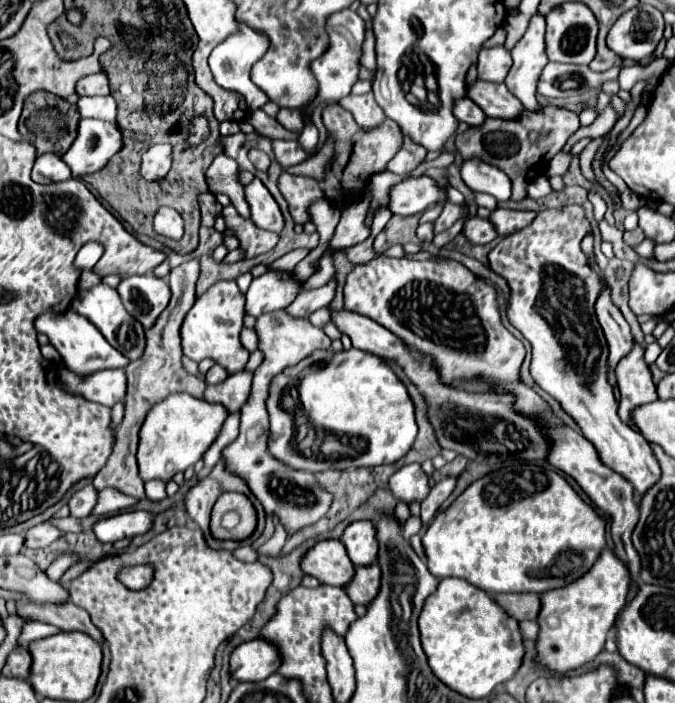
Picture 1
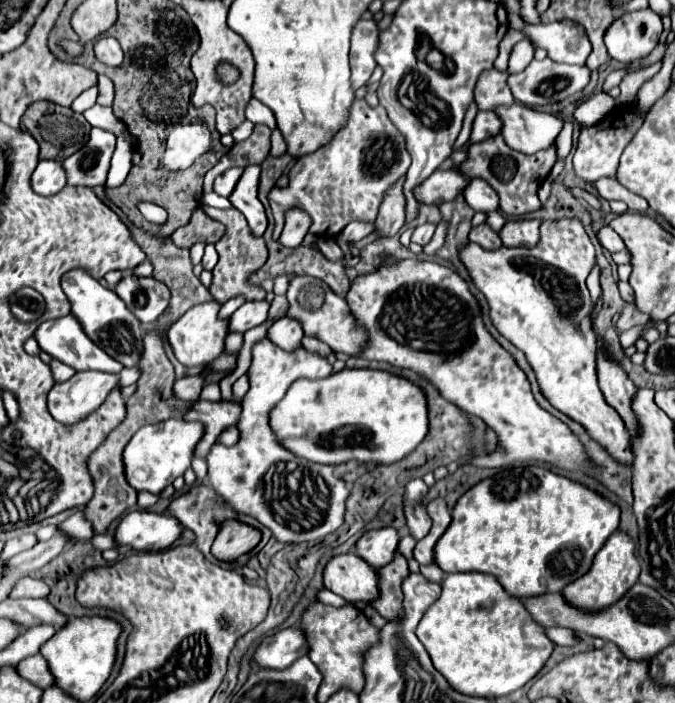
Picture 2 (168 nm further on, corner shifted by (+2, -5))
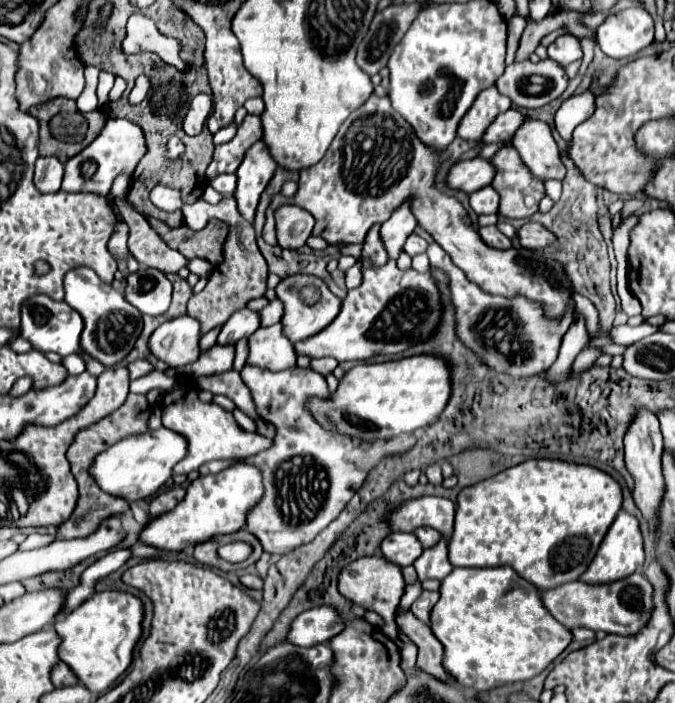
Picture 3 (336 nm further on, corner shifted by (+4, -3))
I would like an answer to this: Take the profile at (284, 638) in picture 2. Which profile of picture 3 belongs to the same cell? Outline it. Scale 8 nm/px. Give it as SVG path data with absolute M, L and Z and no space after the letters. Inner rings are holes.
M319 606L319 608L305 610L303 614L299 614L293 620L287 640L295 646L315 646L315 644L321 644L321 642L329 642L339 632L343 632L343 618L337 612L337 608L335 606Z

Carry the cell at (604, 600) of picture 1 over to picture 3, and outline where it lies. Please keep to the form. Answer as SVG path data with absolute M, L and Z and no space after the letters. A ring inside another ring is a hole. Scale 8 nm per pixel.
M621 510L615 518L615 522L611 524L609 532L605 534L593 562L589 564L587 572L579 578L587 584L607 584L607 582L615 582L621 578L627 578L629 574L633 574L637 568L641 568L645 562L645 552L643 552L643 536L639 530L639 520L631 514L627 514L625 510Z

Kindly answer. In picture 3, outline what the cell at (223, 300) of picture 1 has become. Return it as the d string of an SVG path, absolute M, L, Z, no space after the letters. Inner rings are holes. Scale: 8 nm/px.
M179 316L163 322L149 338L149 350L171 368L187 366L199 358L199 322L191 316Z

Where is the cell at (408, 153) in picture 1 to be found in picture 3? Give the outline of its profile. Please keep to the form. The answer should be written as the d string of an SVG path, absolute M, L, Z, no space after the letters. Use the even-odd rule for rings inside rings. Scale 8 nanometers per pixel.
M373 226L363 244L361 264L367 268L367 266L383 266L385 262L387 262L387 252L379 238L379 226Z

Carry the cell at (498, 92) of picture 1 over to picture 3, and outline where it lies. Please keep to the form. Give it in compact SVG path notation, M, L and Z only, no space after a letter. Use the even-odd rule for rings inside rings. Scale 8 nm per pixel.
M527 118L525 124L515 132L513 146L519 150L521 160L531 170L531 174L543 182L555 178L565 178L565 166L559 156L559 148L553 142L551 130L541 120Z

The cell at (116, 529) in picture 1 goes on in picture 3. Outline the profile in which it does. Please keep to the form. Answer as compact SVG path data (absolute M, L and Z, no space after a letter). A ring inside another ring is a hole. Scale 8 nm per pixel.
M235 464L219 474L199 476L197 480L189 482L185 498L167 514L151 520L143 532L139 534L143 544L155 546L165 552L185 550L189 546L197 546L209 542L221 534L233 534L245 528L247 510L259 504L263 498L263 478L261 470L251 464Z

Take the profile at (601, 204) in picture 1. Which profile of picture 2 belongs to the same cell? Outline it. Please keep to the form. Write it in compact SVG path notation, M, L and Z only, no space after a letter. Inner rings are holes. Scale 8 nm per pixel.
M609 225L602 227L596 236L600 244L610 253L618 252L625 248L621 237Z

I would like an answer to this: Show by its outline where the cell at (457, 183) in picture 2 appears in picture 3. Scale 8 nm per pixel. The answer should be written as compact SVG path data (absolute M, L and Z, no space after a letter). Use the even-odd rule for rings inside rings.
M473 158L473 160L457 162L449 172L447 184L449 188L471 194L475 190L481 190L483 186L489 186L493 178L495 178L493 162L485 158Z

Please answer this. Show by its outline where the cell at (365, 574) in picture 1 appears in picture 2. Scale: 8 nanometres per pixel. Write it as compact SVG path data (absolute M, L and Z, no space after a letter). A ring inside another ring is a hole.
M397 552L395 560L391 560L387 566L377 570L379 596L377 600L373 600L371 606L385 620L393 620L401 614L401 580L405 578L405 574L409 574L409 568L401 552Z

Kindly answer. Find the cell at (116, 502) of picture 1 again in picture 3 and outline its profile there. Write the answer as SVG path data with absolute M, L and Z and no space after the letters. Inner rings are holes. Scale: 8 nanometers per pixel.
M33 534L25 542L19 544L19 550L31 550L31 548L37 548L37 546L45 546L45 544L53 542L53 540L55 540L55 536L39 536L39 534Z

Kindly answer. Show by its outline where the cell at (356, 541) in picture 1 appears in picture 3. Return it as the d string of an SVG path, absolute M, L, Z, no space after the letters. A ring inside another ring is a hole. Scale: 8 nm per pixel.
M395 532L381 542L381 552L383 552L383 558L387 558L389 562L397 566L409 566L419 558L419 554L423 552L423 546L415 538L415 534Z

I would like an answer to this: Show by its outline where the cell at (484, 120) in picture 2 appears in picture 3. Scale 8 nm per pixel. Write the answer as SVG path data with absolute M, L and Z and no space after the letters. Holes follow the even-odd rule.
M511 108L511 110L499 114L499 118L487 128L487 132L483 134L483 142L485 142L485 144L503 142L503 140L507 142L507 140L513 138L515 130L519 130L519 126L521 126L523 122L525 122L525 116L523 116L519 110Z

